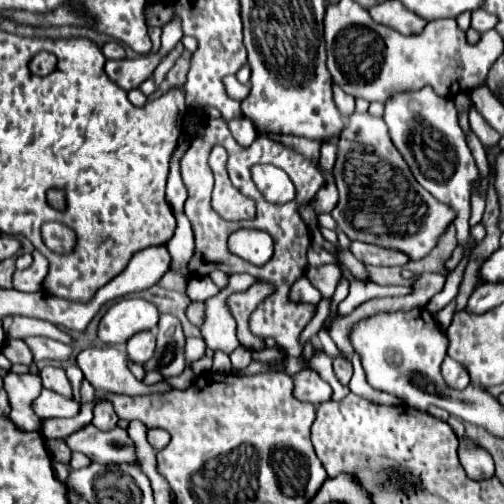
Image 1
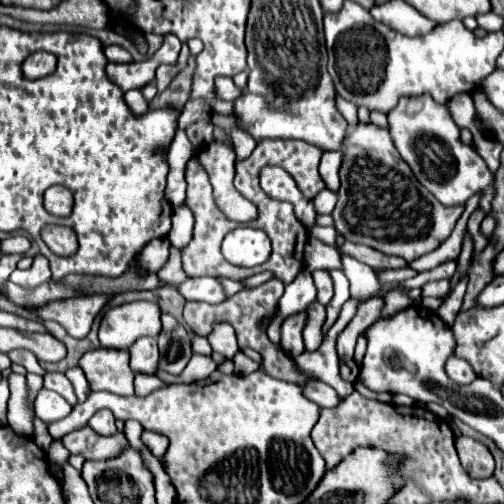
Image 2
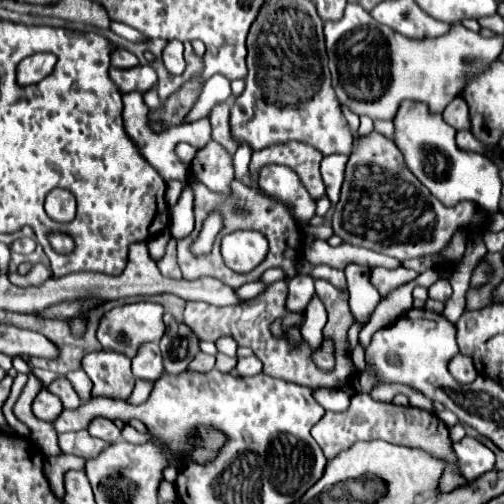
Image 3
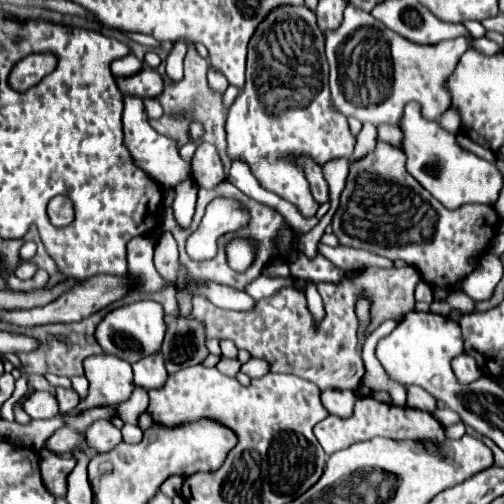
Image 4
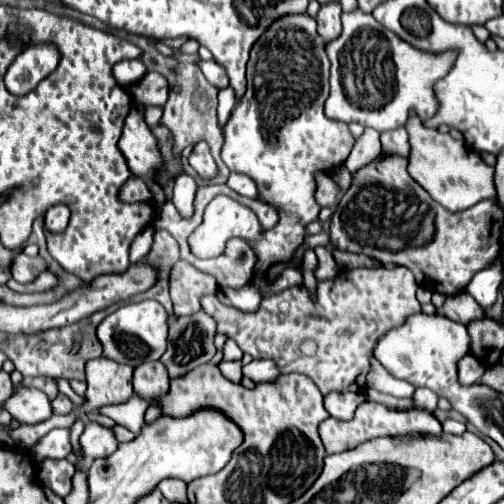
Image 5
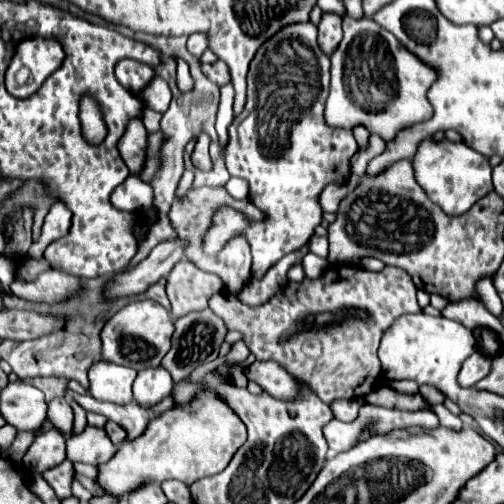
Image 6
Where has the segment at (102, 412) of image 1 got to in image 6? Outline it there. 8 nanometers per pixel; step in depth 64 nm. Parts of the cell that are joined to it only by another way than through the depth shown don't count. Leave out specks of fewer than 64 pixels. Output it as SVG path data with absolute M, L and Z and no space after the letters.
M86 426L80 434L66 438L66 460L84 464L104 464L114 456L116 448L102 428Z

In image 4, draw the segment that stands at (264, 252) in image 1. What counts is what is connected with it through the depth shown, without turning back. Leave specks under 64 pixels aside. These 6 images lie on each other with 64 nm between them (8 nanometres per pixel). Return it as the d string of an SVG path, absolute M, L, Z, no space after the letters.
M232 240L226 246L228 252L228 264L232 264L232 268L236 268L238 272L244 272L244 268L248 268L248 264L252 262L252 254L254 254L254 246L248 240Z

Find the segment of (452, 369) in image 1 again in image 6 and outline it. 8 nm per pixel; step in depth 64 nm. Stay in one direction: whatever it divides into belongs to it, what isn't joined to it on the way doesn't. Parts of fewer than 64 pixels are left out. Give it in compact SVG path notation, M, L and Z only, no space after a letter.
M474 352L464 364L462 370L458 374L458 384L460 386L474 386L478 380L486 378L492 370L492 358L482 354L482 352Z

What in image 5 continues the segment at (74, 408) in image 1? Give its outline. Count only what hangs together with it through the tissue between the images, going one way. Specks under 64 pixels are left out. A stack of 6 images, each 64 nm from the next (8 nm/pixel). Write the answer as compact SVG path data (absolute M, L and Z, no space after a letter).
M14 386L10 398L4 402L4 410L20 424L40 424L52 416L50 400L42 390L28 386Z

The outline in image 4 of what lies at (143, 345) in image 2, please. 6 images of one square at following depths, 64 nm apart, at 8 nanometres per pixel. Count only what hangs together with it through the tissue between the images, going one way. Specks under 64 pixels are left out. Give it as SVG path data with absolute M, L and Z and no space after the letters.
M162 354L144 356L144 360L138 360L136 364L132 364L132 368L134 368L134 384L144 390L158 390L168 380Z

